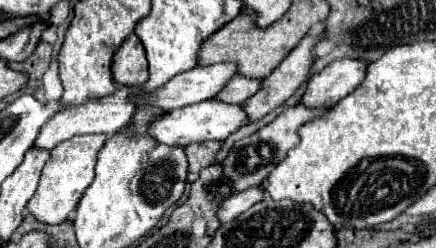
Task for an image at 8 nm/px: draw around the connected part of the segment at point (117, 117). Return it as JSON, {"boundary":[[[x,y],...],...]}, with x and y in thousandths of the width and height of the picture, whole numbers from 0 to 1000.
{"boundary":[[[278,351],[268,359],[255,391],[236,391],[236,407],[209,407],[200,423],[181,423],[181,431],[158,431],[149,440],[144,456],[131,456],[122,480],[112,480],[80,585],[94,593],[94,601],[122,601],[131,577],[149,569],[149,560],[163,560],[172,544],[200,544],[200,536],[236,536],[236,544],[264,544],[273,520],[282,520],[300,472],[310,456],[310,431],[300,423],[296,391],[291,391],[291,351]]]}

